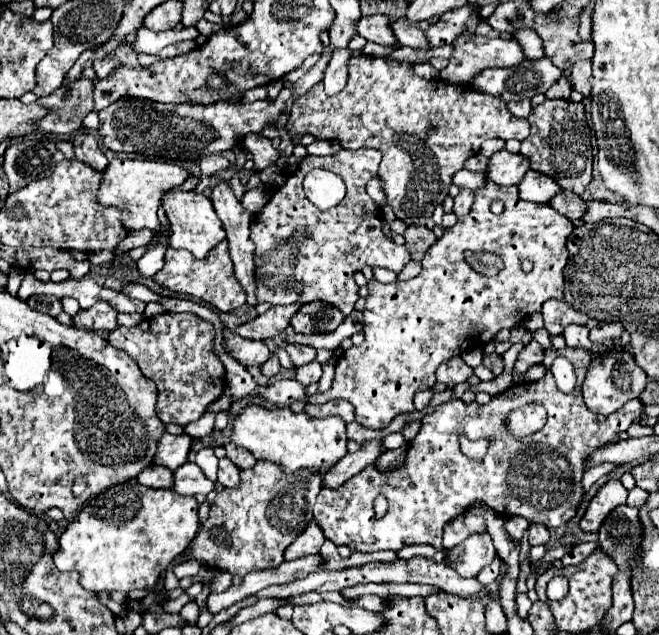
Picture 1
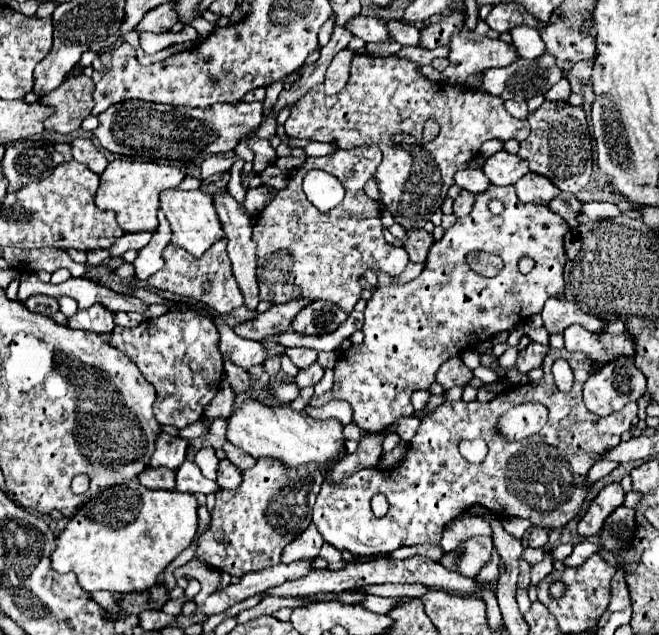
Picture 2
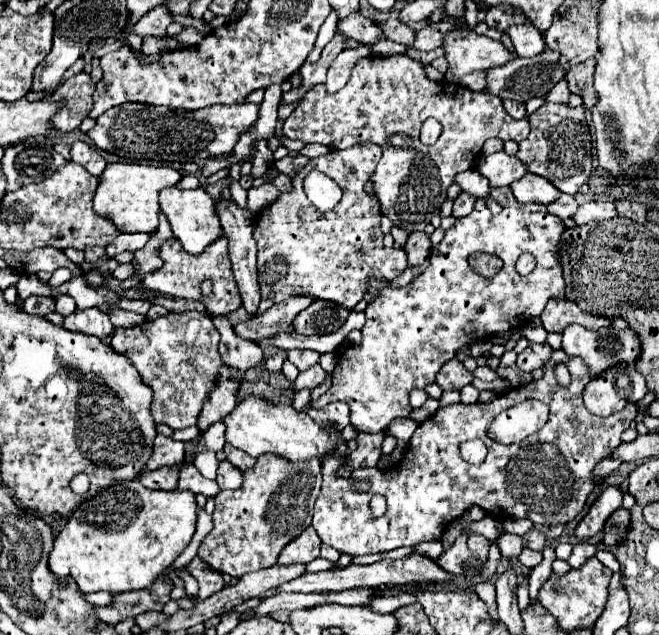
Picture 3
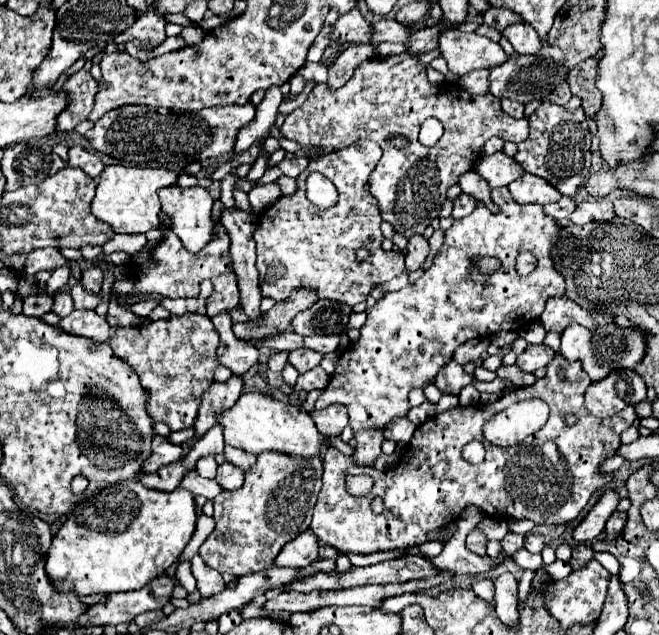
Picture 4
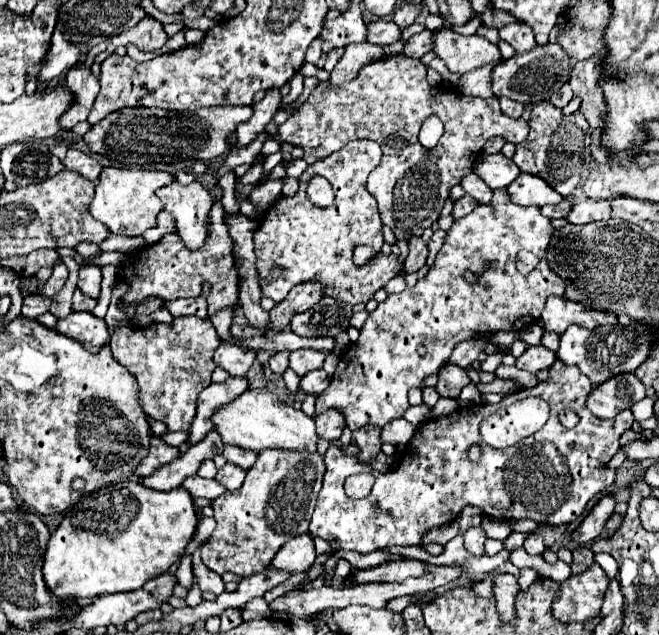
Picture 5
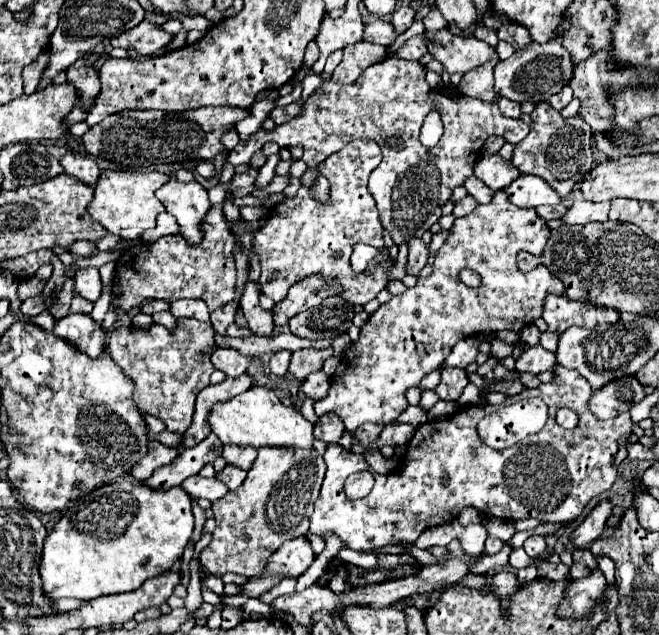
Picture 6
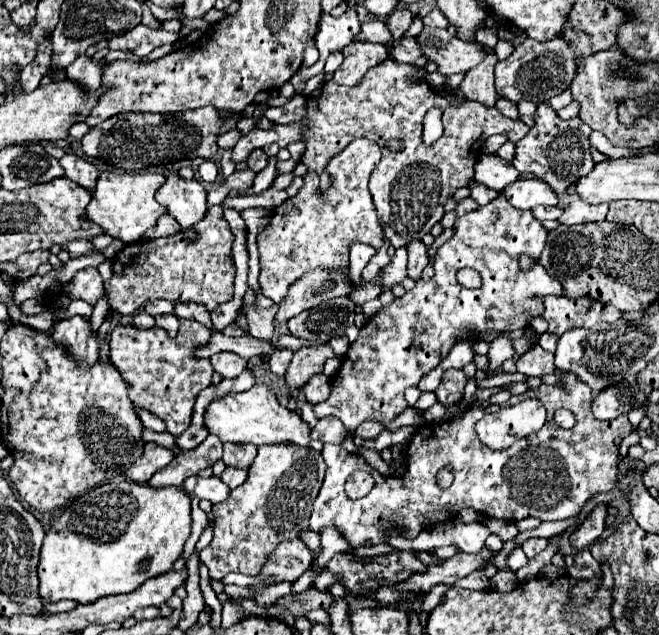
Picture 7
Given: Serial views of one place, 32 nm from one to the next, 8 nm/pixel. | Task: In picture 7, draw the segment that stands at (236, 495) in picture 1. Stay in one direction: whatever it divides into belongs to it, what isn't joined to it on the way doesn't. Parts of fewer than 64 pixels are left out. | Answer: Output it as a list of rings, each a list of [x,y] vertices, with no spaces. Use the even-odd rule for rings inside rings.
[[[280,444],[280,448],[258,448],[258,456],[254,458],[252,468],[248,470],[248,478],[242,486],[230,492],[228,500],[214,504],[214,538],[200,552],[200,562],[208,566],[210,578],[222,580],[228,572],[240,572],[246,576],[258,576],[262,566],[266,564],[270,552],[284,540],[294,540],[302,530],[308,528],[308,518],[312,514],[312,504],[318,496],[318,490],[324,480],[326,464],[320,452],[310,448],[292,448],[292,444]]]

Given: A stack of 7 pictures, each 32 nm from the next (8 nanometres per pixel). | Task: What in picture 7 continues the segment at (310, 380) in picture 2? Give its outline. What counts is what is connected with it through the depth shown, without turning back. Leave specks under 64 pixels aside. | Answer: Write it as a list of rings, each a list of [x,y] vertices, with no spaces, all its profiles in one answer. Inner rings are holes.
[[[322,372],[310,376],[310,380],[302,386],[302,392],[310,404],[318,404],[320,400],[326,400],[330,394],[330,378]]]

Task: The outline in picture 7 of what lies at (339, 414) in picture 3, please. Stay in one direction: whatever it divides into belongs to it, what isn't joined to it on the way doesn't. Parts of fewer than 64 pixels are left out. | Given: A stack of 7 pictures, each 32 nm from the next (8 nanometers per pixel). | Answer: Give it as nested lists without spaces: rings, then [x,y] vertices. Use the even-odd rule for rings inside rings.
[[[326,416],[320,418],[318,424],[312,428],[312,438],[320,442],[330,442],[330,444],[340,444],[348,436],[348,430],[336,416]]]

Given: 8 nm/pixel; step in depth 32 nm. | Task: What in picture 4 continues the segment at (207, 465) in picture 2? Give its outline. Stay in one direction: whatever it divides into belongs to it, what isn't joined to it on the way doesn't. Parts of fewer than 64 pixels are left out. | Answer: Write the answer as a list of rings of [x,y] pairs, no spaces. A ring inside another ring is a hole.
[[[204,456],[202,460],[198,458],[196,470],[198,470],[200,476],[204,476],[204,478],[214,478],[214,476],[216,476],[216,468],[218,468],[218,464],[216,464],[214,456]]]

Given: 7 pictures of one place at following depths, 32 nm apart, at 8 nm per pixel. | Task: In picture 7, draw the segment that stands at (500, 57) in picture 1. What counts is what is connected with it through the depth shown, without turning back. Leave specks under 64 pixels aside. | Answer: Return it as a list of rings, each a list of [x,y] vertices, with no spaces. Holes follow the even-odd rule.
[[[424,28],[418,36],[424,56],[438,64],[438,72],[444,76],[456,72],[468,72],[486,60],[490,50],[476,40],[460,40],[448,30]]]

